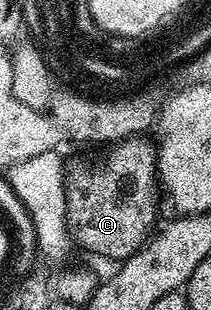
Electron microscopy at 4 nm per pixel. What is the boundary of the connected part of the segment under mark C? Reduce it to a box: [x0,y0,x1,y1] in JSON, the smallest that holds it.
[65,135,157,263]

